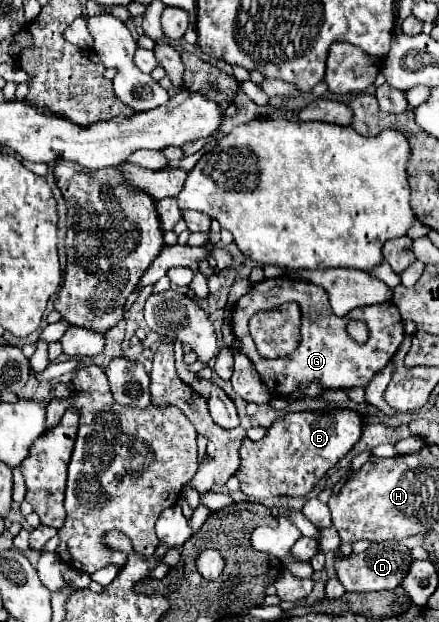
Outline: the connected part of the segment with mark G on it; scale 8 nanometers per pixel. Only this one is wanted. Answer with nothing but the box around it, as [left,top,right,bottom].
[232,277,404,397]

